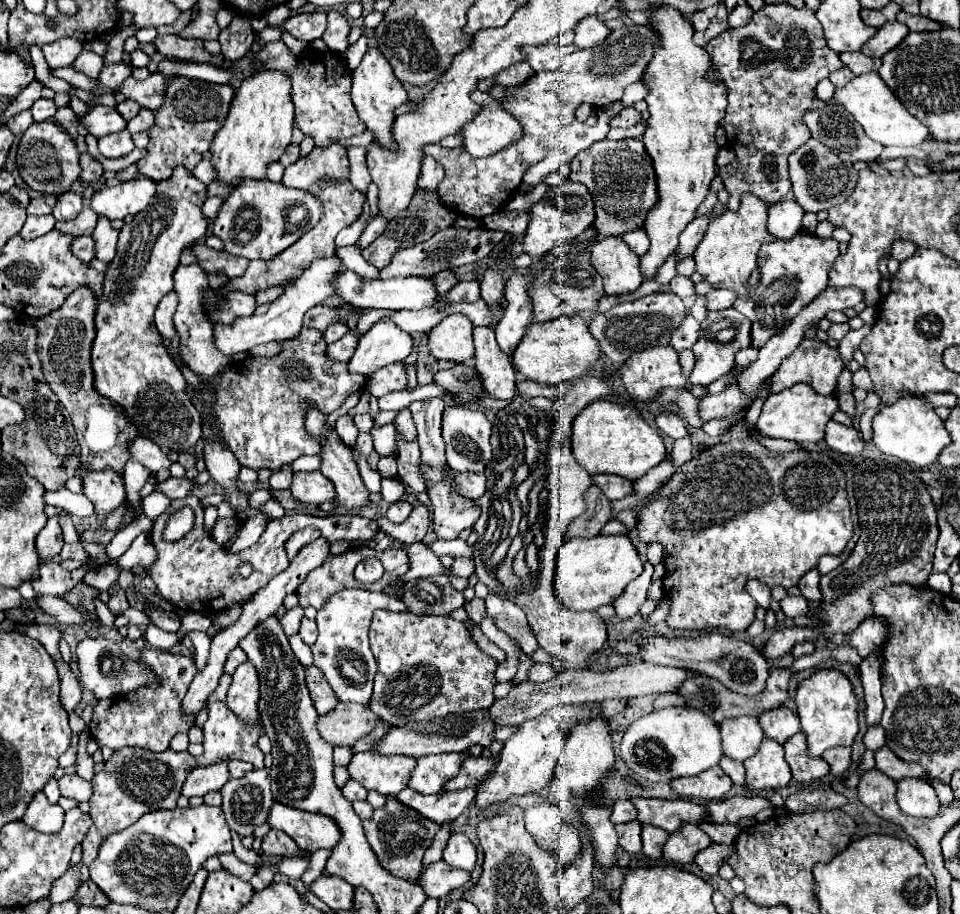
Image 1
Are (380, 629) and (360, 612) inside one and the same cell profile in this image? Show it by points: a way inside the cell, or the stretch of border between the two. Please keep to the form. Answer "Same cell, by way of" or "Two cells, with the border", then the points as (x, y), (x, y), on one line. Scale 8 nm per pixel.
Two cells, with the border (368, 705), (372, 698), (374, 677), (377, 673), (377, 663), (371, 652), (370, 640), (368, 639), (373, 614), (380, 609), (393, 612), (408, 611)

